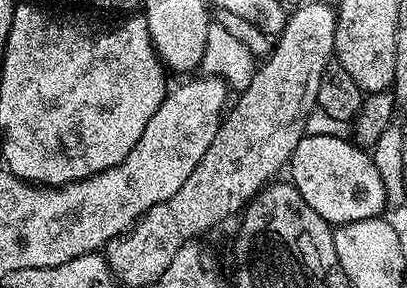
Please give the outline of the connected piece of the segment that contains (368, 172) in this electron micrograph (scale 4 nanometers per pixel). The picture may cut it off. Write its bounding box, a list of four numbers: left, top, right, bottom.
[289,135,386,226]

